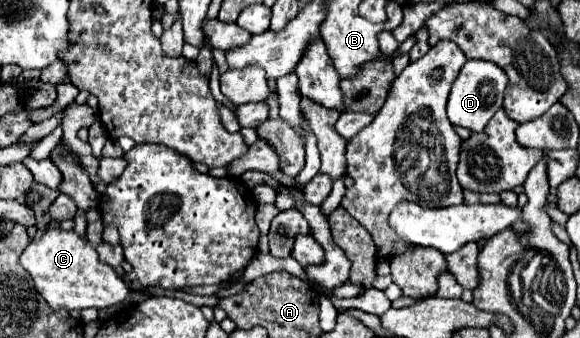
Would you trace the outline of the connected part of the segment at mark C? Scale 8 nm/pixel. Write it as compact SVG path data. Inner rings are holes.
M60 227L46 229L40 239L32 239L20 255L20 265L30 273L38 295L52 309L106 309L122 303L130 295L124 279L110 265L104 265L98 259L96 249L88 241L80 239L74 231L64 231Z

